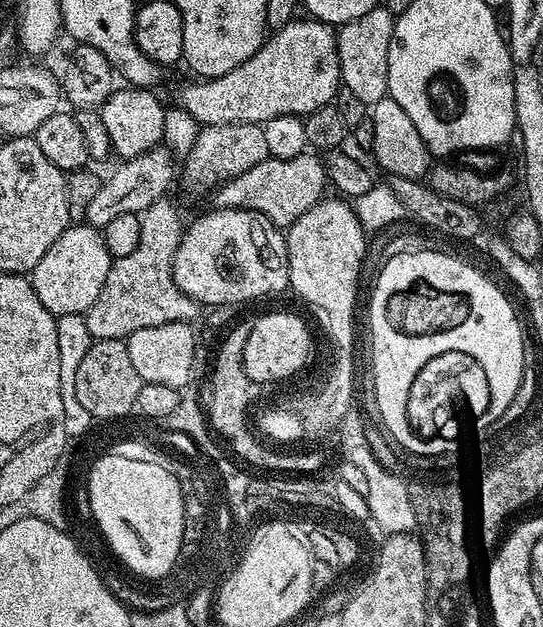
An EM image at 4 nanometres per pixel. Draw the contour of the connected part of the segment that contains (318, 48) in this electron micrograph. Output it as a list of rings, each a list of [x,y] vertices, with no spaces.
[[[294,18],[283,27],[276,29],[262,44],[260,50],[251,54],[243,66],[235,66],[227,74],[219,78],[194,79],[194,84],[185,84],[177,92],[176,107],[191,114],[191,118],[200,126],[221,123],[253,123],[266,124],[271,118],[280,116],[310,116],[315,110],[334,103],[339,89],[342,87],[339,70],[339,50],[337,34],[330,25],[322,20],[312,18]]]

